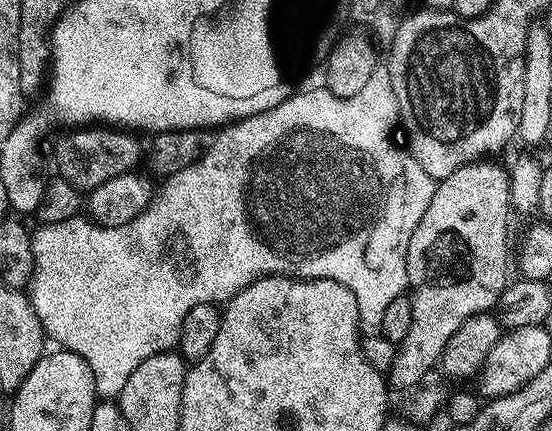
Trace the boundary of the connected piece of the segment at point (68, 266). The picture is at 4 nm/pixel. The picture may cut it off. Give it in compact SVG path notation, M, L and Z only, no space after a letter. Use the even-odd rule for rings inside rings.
M376 67L375 72L369 78L369 82L365 82L365 86L358 94L353 94L353 98L348 100L339 100L336 98L326 86L319 88L311 88L308 92L296 91L287 97L279 105L270 112L262 112L256 116L247 116L244 120L236 120L218 131L215 135L215 141L207 147L205 154L199 160L194 160L189 166L185 166L185 170L181 170L177 174L166 177L163 190L158 191L157 197L152 199L151 207L142 212L137 218L133 218L133 222L129 222L125 226L117 226L116 228L106 228L100 224L92 222L90 219L84 218L82 215L69 218L65 222L57 222L56 224L45 224L34 229L31 241L33 242L33 274L31 275L31 283L29 285L29 299L33 310L37 314L37 318L41 322L44 333L48 337L51 336L56 340L60 349L68 352L75 352L83 359L91 368L91 372L95 375L95 391L100 397L115 398L118 397L119 391L125 386L125 382L129 382L129 374L133 374L133 370L137 370L137 366L141 366L141 362L145 362L145 358L149 358L153 354L161 354L162 352L172 351L179 343L179 331L181 330L181 322L185 318L185 314L189 314L189 310L193 306L201 306L202 304L214 304L216 306L226 305L228 300L241 290L245 290L245 286L249 286L254 280L260 280L263 276L293 276L300 280L332 280L333 282L341 282L341 286L345 286L349 290L353 290L353 298L357 298L357 310L359 311L359 327L363 336L380 335L379 327L381 326L381 318L385 314L385 310L389 306L389 302L393 302L393 298L404 295L408 291L407 287L407 247L409 246L409 238L413 234L413 230L417 230L417 222L421 222L421 214L425 214L426 208L429 206L429 198L433 198L435 193L436 181L432 180L429 174L425 174L425 170L421 170L421 166L417 166L417 162L412 158L410 151L402 150L398 152L395 144L391 141L391 131L397 128L399 124L399 107L397 106L397 94L393 94L393 82L389 78L386 67Z

